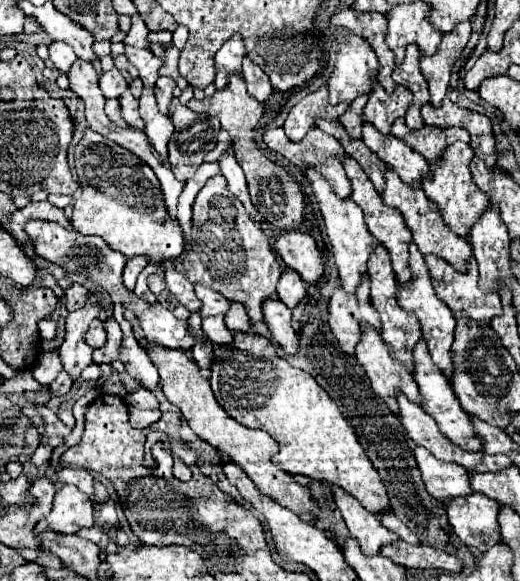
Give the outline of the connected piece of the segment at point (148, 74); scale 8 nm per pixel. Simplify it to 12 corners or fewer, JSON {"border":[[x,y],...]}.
{"border":[[125,46],[145,88],[155,88],[163,60],[151,50]]}

